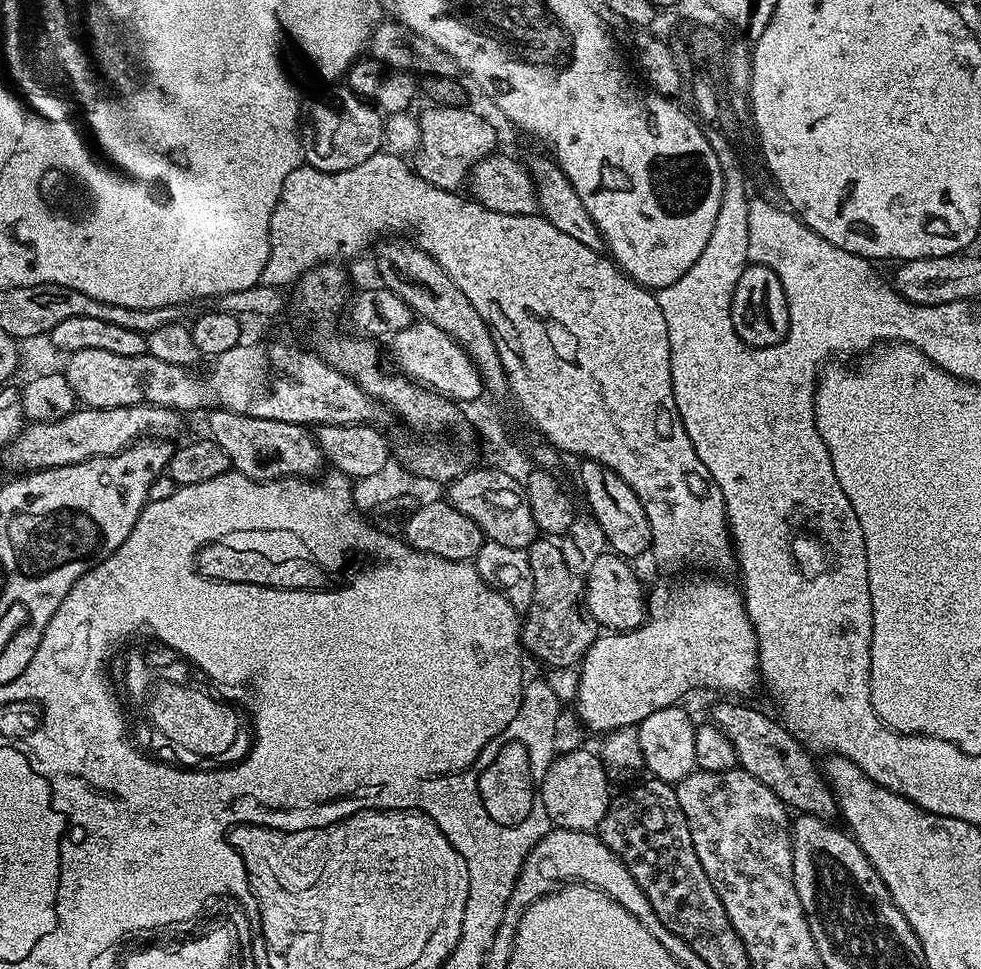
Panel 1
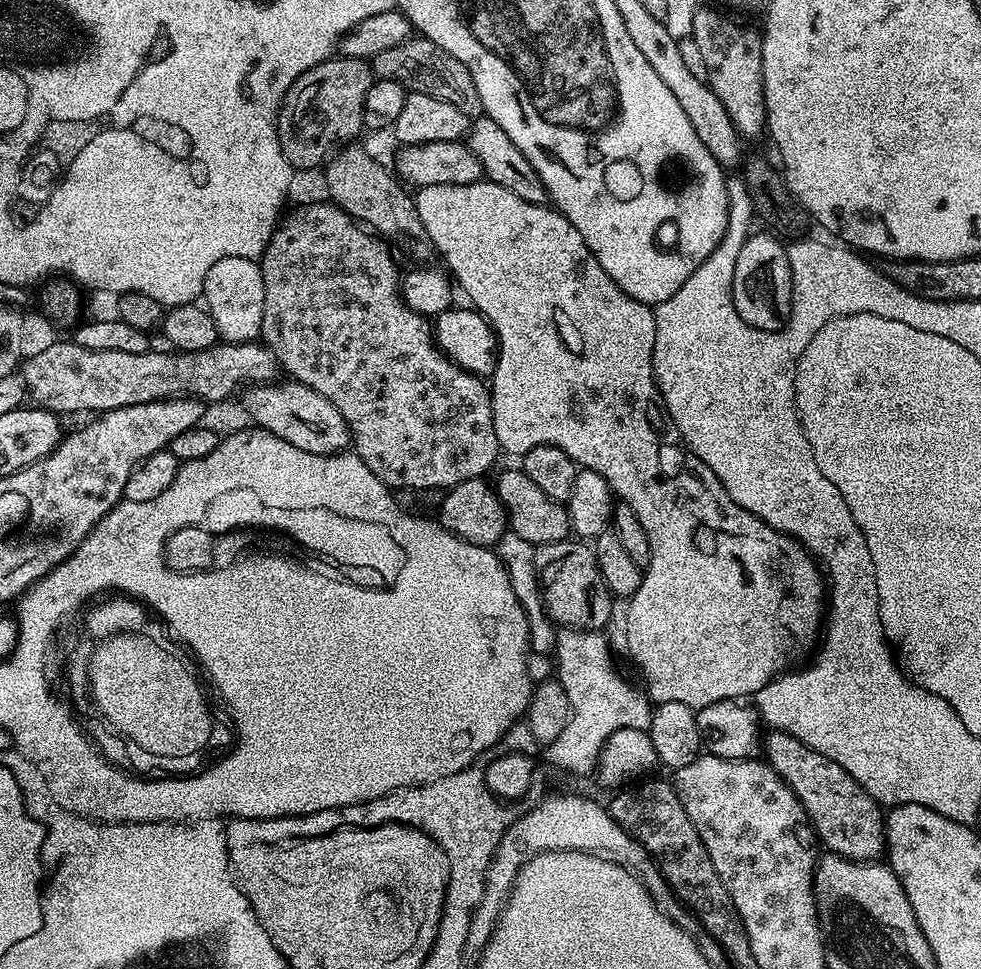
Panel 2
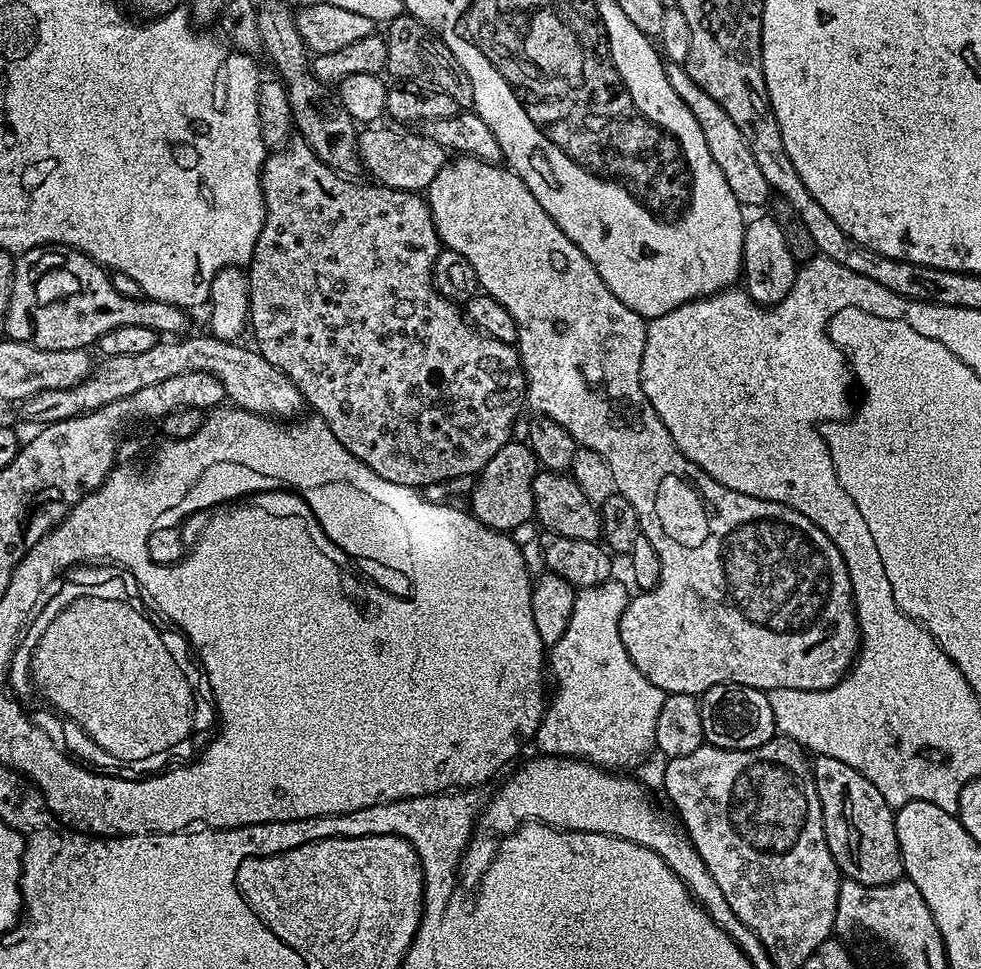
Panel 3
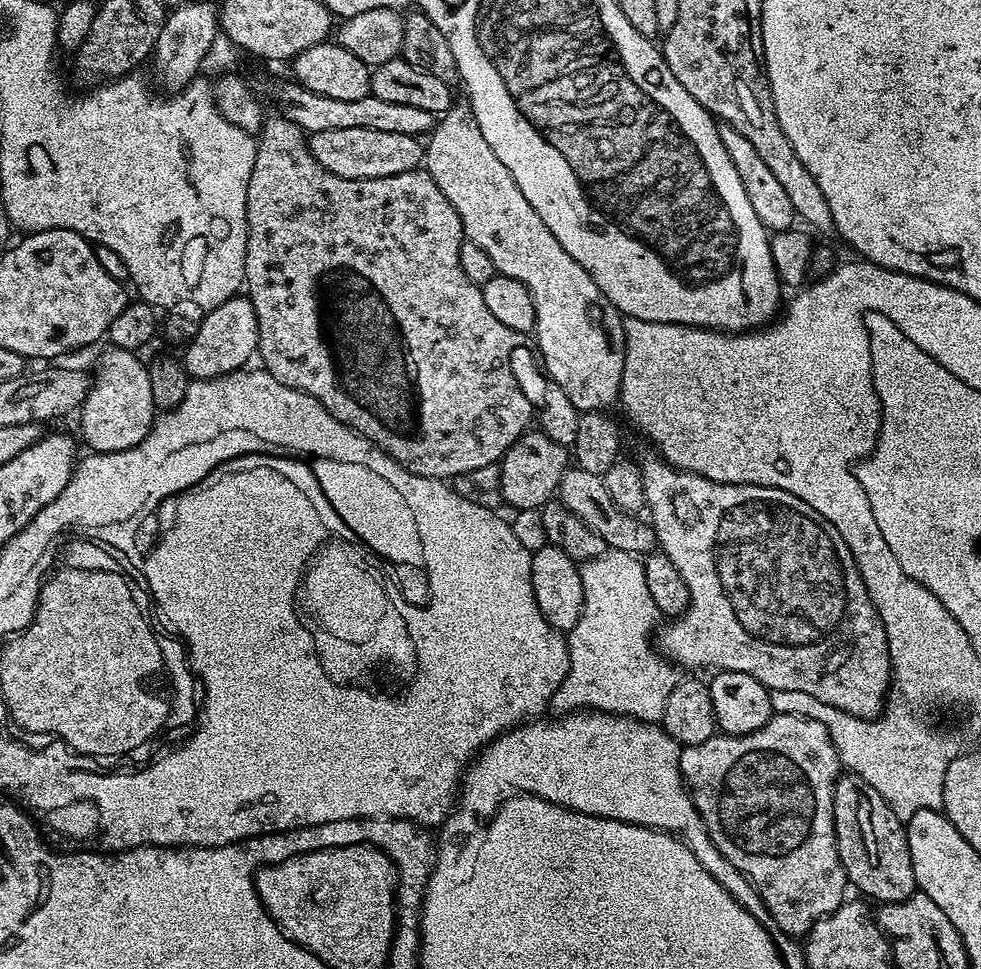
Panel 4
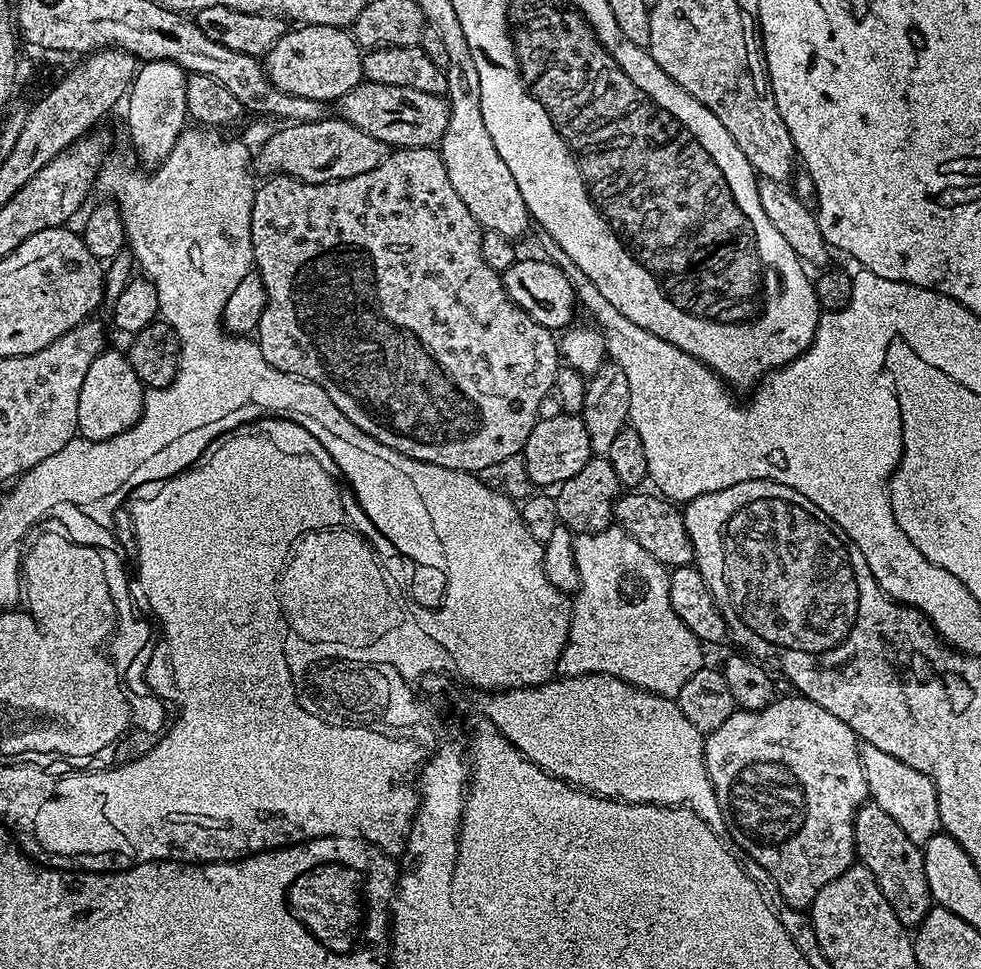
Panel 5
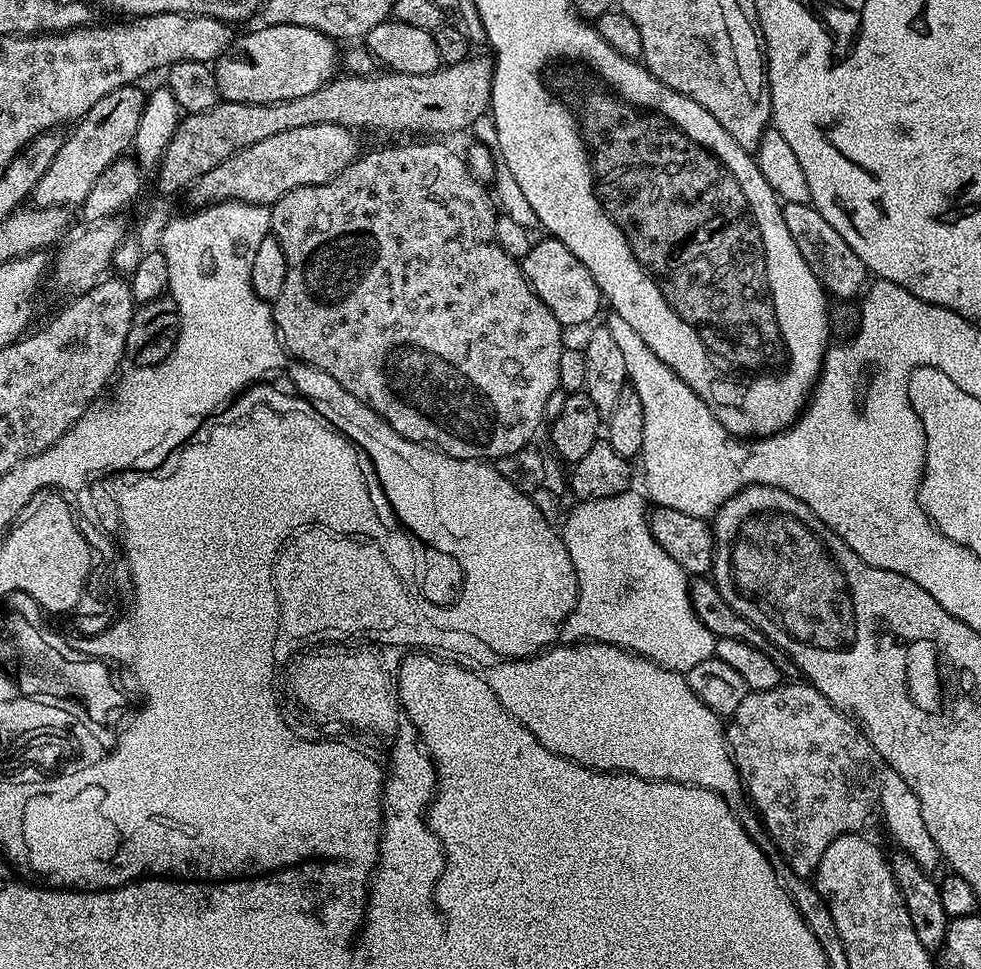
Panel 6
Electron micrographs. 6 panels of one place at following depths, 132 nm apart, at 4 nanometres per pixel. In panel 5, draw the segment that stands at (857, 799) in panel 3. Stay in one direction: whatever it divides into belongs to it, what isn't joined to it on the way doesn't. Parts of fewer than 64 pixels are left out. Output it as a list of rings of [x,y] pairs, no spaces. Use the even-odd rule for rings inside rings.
[[[865,802],[856,812],[854,818],[854,842],[856,843],[856,860],[863,864],[870,874],[874,874],[879,889],[891,904],[904,928],[914,930],[925,920],[926,914],[933,905],[926,881],[926,866],[921,845],[906,838],[906,830],[882,810],[882,806]]]

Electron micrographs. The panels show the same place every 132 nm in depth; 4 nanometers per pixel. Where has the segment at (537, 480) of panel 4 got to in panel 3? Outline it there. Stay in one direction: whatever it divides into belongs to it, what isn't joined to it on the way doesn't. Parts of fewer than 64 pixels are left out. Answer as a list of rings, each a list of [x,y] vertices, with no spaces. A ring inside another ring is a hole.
[[[510,442],[486,462],[486,466],[475,477],[470,497],[470,511],[483,524],[499,532],[511,534],[518,526],[529,523],[535,517],[534,478],[538,471],[536,455],[527,443]]]

